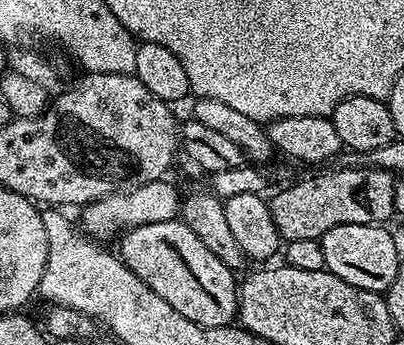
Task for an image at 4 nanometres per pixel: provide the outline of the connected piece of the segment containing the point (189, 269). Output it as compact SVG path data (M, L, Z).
M175 218L161 221L160 224L142 224L127 230L121 236L121 241L120 258L122 262L132 269L132 273L136 273L136 277L140 277L140 281L144 281L144 285L160 293L160 297L164 297L164 301L168 301L168 305L172 305L176 313L188 317L188 321L199 323L204 328L216 328L229 326L237 318L239 286L235 272L224 265L208 249L204 241L200 241L200 237L196 237L196 233L188 229L186 223Z

